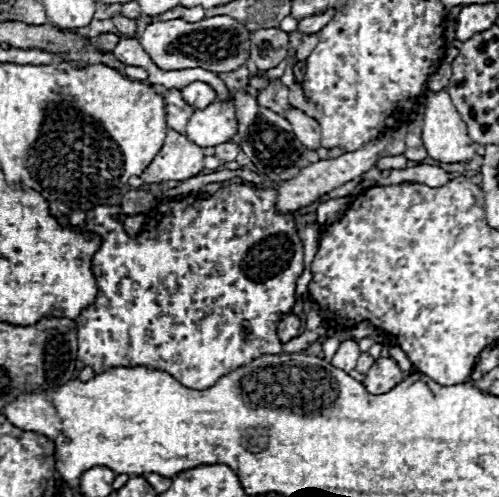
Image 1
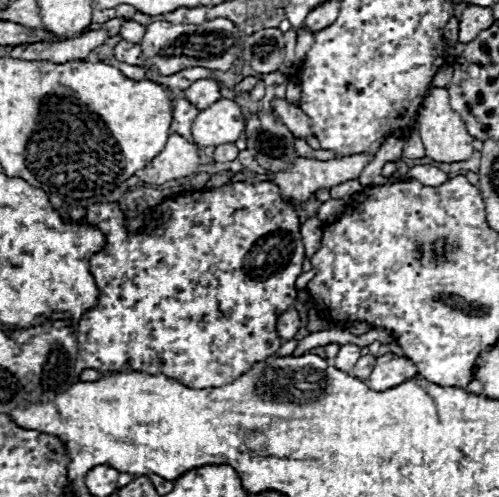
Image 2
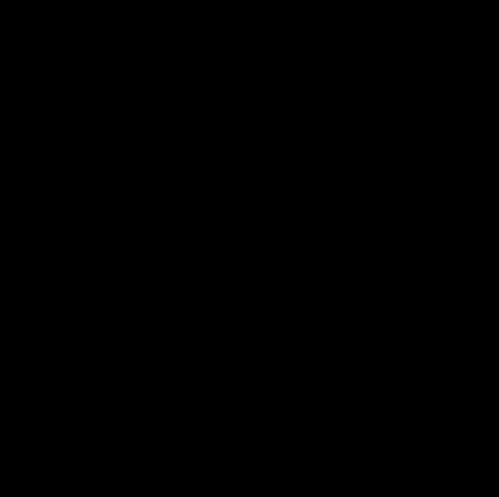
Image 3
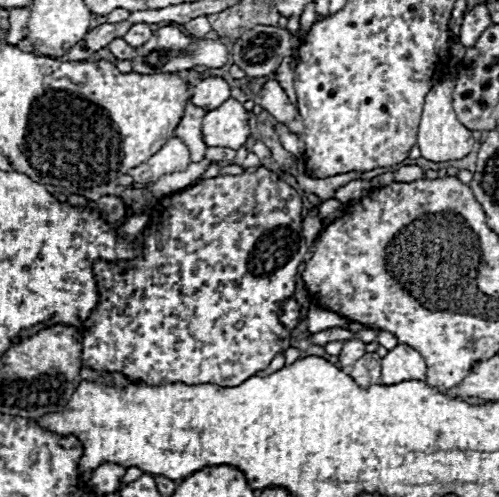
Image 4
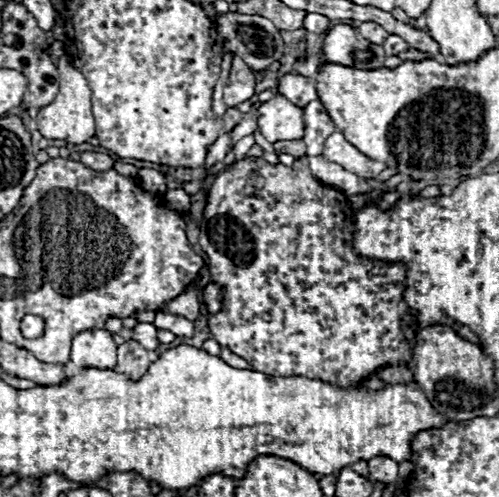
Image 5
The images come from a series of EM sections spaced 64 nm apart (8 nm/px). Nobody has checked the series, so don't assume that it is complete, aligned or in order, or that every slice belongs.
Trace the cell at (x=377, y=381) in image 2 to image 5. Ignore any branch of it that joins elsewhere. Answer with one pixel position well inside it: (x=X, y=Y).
(x=95, y=349)

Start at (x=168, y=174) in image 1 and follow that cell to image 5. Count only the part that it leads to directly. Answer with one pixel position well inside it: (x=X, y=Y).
(x=337, y=150)

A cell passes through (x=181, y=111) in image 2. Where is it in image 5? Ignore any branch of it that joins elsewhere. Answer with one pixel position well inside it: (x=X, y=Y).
(x=317, y=126)

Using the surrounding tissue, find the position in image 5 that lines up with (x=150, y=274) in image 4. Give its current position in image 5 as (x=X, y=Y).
(x=354, y=269)

